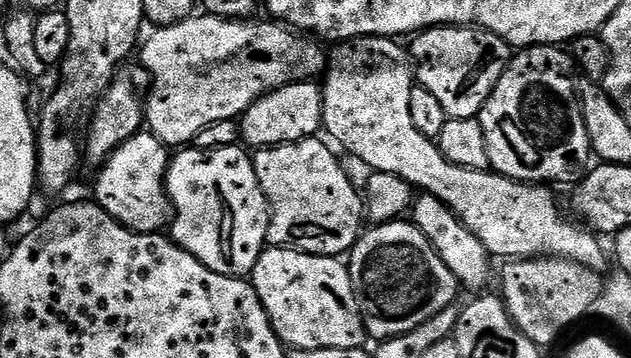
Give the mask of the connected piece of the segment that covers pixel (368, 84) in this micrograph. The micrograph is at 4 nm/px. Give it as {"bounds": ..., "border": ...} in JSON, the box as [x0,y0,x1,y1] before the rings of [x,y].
{"bounds":[322,37,604,272],"border":[[[365,37],[344,41],[336,52],[331,52],[322,76],[324,93],[323,130],[328,130],[327,138],[333,144],[341,143],[354,158],[368,166],[369,172],[394,173],[411,183],[423,194],[433,195],[460,218],[460,222],[482,241],[489,256],[501,255],[504,259],[531,261],[537,257],[555,257],[560,261],[579,263],[585,269],[603,272],[604,247],[599,238],[589,228],[573,221],[560,212],[556,195],[551,186],[519,183],[517,179],[507,179],[495,171],[475,171],[459,167],[449,161],[433,140],[426,138],[410,121],[410,93],[414,86],[414,64],[409,52],[399,47],[392,37]]]}

